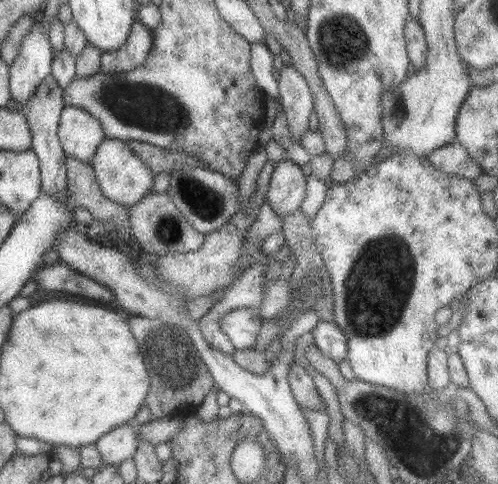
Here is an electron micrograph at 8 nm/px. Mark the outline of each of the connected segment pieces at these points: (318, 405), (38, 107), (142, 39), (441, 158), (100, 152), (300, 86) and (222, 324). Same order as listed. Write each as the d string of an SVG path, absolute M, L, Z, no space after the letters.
M292 363L286 379L291 394L298 406L305 409L323 409L324 402L315 390L311 375L303 366Z
M47 76L33 90L33 94L29 96L21 111L26 117L29 135L31 135L29 148L37 157L39 164L40 194L47 194L47 196L57 198L57 200L68 196L67 181L65 181L65 163L63 162L66 154L61 150L61 145L56 135L59 126L59 116L64 107L62 89L55 84L55 80L51 76Z
M134 22L125 43L117 50L101 53L99 68L101 72L129 72L137 68L149 54L152 44L151 31Z
M455 140L429 152L427 160L435 170L468 178L472 181L473 178L477 178L481 174L481 169L475 163L475 159L469 157L469 153L465 151L461 143Z
M104 137L97 144L95 154L89 160L89 165L93 169L96 184L101 194L107 200L116 202L126 208L137 204L143 196L149 193L149 190L152 190L151 184L154 175L149 167L145 166L145 163L131 152L124 141Z
M291 65L283 66L276 78L279 106L283 110L289 134L298 143L299 138L308 130L308 117L312 112L312 96L303 76Z
M236 308L219 318L219 329L234 350L245 350L255 344L258 330L264 323L257 309Z

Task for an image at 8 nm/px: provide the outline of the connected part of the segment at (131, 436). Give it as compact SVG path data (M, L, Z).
M130 422L118 426L117 428L111 429L109 432L100 436L94 443L95 449L97 449L97 453L101 458L101 461L104 465L119 465L123 460L127 458L132 458L133 452L135 452L135 448L139 442L139 438L137 438L137 430L136 426L131 424Z

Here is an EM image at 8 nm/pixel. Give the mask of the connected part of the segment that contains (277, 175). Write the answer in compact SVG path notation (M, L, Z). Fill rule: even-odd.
M291 160L277 162L274 166L271 178L267 184L264 202L269 204L269 208L275 214L291 214L298 210L301 199L304 197L306 187L306 177L302 177L301 167Z

